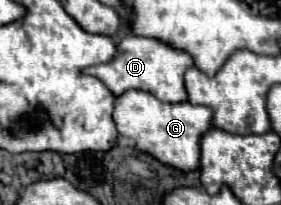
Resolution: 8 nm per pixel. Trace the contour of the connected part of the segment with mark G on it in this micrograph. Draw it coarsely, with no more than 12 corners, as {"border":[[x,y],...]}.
{"border":[[128,90],[112,120],[166,166],[200,166],[212,110]]}

